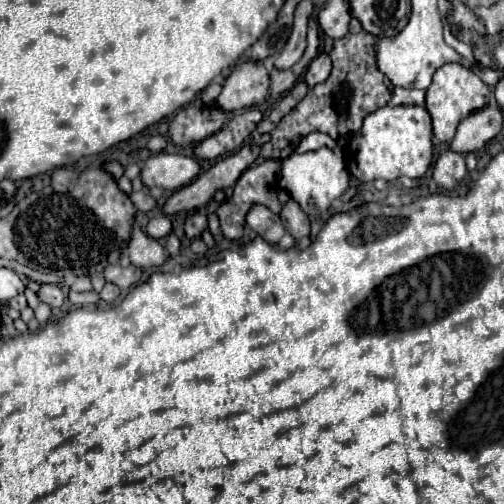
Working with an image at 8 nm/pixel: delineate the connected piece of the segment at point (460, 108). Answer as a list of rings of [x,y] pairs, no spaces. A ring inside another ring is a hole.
[[[445,64],[441,66],[435,76],[433,76],[433,84],[427,88],[425,94],[425,102],[427,102],[427,112],[431,114],[433,120],[433,136],[441,142],[449,142],[455,136],[457,124],[467,118],[473,110],[483,108],[489,100],[485,96],[491,96],[489,86],[469,68],[461,66],[461,64]]]

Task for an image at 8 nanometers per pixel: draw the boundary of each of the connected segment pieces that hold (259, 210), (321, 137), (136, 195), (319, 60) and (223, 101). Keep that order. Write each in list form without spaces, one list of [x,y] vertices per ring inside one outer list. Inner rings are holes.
[[[255,204],[255,208],[247,212],[247,226],[255,234],[259,234],[263,240],[267,240],[269,244],[277,244],[281,236],[285,234],[281,218],[273,214],[267,206],[261,206],[261,204]]]
[[[311,132],[311,134],[303,136],[303,140],[301,140],[299,146],[295,148],[295,152],[297,152],[297,154],[303,154],[303,152],[309,152],[309,150],[319,150],[321,146],[335,148],[337,142],[335,142],[331,136],[323,134],[323,132]]]
[[[141,188],[139,192],[131,192],[129,198],[131,198],[131,202],[135,204],[135,208],[137,208],[139,212],[149,212],[149,210],[155,208],[155,200],[151,198],[149,188]]]
[[[321,52],[321,54],[309,64],[309,68],[307,68],[307,72],[305,72],[305,82],[307,82],[309,86],[315,86],[315,84],[327,80],[329,74],[331,74],[331,58],[329,58],[329,54]]]
[[[263,62],[237,64],[231,76],[225,80],[221,94],[217,96],[219,106],[225,112],[249,108],[259,104],[269,94],[269,72]]]

